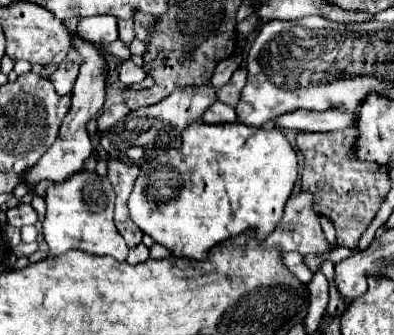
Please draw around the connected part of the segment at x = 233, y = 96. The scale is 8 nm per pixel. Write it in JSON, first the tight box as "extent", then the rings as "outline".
{"extent":[217,67,247,107],"outline":[[[241,67],[241,69],[237,69],[233,73],[233,77],[231,77],[231,81],[227,85],[217,89],[217,101],[235,107],[237,101],[239,101],[239,95],[241,95],[241,89],[243,89],[245,81],[247,81],[247,69]]]}

